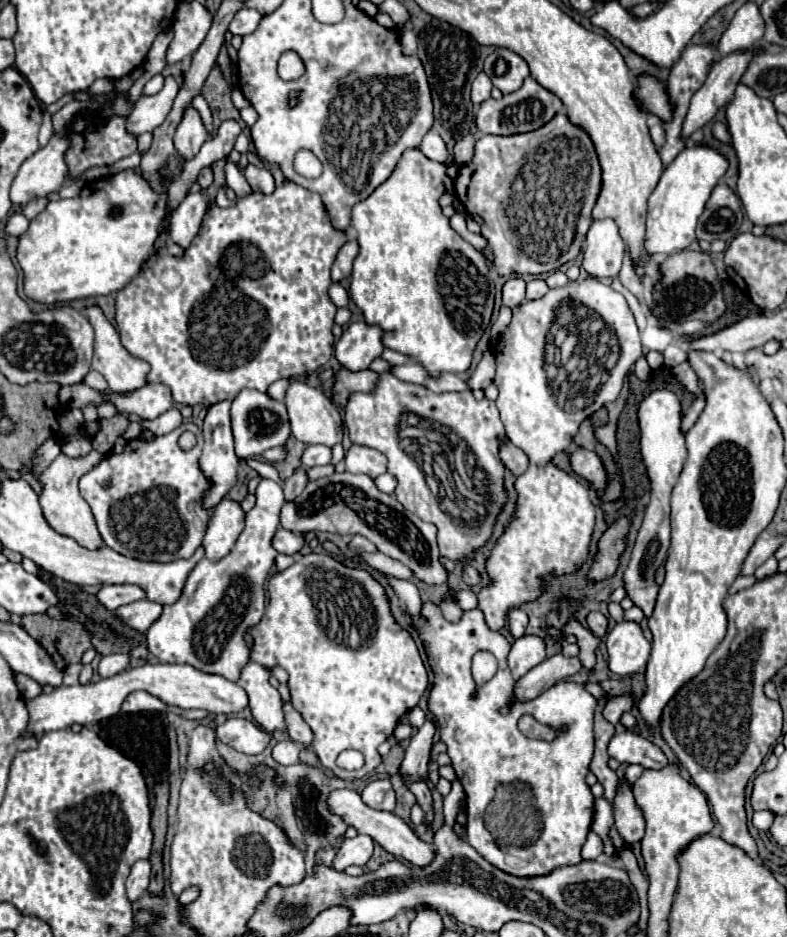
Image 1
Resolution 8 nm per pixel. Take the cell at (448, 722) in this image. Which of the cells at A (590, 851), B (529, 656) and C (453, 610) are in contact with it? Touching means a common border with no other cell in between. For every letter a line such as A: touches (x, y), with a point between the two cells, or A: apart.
A: touches (584, 844)
B: touches (508, 665)
C: touches (446, 618)

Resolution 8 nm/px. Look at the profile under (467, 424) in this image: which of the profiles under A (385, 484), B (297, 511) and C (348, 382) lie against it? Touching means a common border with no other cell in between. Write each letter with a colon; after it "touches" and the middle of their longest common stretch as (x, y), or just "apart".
A: touches (395, 479)
B: touches (422, 520)
C: touches (362, 392)

